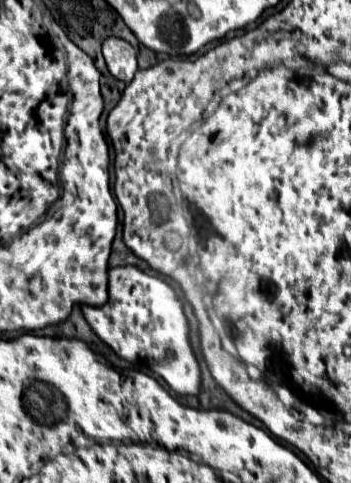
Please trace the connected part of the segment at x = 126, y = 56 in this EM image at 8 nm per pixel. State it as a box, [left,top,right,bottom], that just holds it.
[103,37,139,83]

